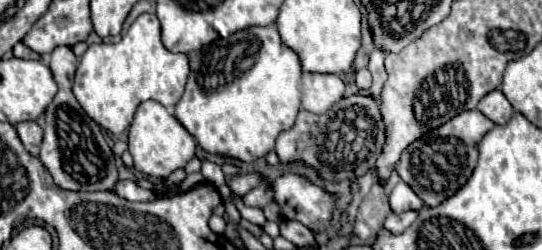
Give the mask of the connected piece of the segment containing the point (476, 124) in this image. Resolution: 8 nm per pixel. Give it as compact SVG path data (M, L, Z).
M466 110L454 116L444 126L428 132L426 136L410 144L402 152L396 172L418 194L418 198L422 198L426 206L438 206L446 198L456 194L472 176L472 170L478 160L478 142L492 128L494 128L494 122L490 122L482 112Z

